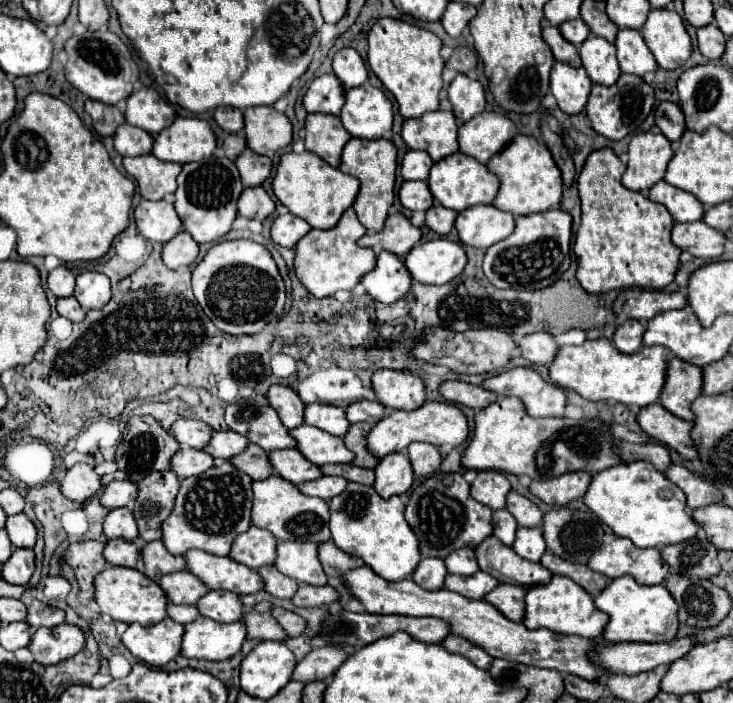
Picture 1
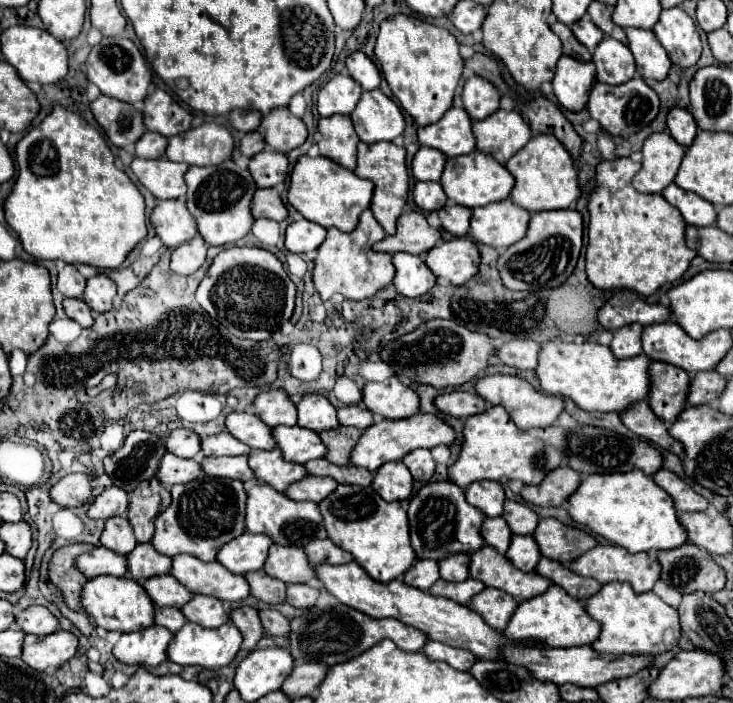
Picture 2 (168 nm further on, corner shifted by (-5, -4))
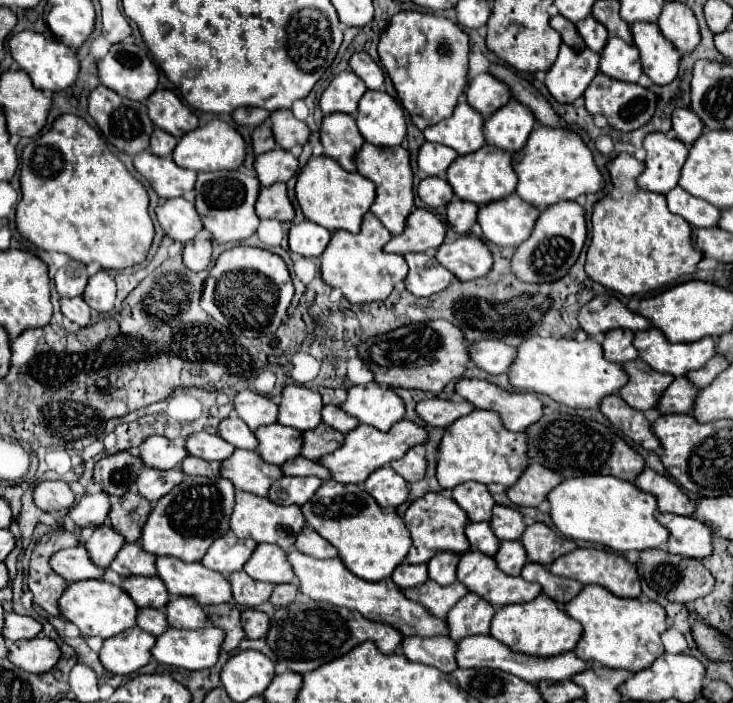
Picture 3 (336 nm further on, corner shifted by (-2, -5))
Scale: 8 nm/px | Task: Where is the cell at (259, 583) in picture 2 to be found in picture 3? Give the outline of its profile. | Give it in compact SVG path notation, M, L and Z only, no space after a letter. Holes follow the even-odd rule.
M232 572L228 576L228 580L232 584L232 594L238 604L258 606L258 604L268 602L274 592L274 584L248 578L246 572Z

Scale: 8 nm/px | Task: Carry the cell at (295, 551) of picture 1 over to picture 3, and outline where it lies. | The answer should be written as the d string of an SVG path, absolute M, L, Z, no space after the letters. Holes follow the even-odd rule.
M258 544L256 554L252 554L248 564L244 566L244 572L254 580L264 580L272 584L294 582L296 578L288 562L288 554L280 546L270 544Z

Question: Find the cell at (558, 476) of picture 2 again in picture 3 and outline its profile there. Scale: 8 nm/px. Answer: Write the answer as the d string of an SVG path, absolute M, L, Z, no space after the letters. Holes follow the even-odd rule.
M530 464L524 476L506 490L516 506L540 506L564 478L540 464Z

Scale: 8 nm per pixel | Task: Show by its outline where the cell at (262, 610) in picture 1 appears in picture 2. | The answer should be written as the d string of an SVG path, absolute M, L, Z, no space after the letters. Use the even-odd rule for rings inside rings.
M245 605L245 607L231 609L229 611L229 621L241 631L241 635L243 635L241 649L245 649L245 651L251 651L265 633L263 627L261 627L261 621L257 617L257 609L253 609L253 607Z

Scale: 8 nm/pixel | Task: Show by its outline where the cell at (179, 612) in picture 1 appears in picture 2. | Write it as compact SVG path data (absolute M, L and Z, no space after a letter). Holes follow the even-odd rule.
M161 607L161 609L155 609L155 625L161 625L171 633L177 633L185 625L185 617L175 607Z

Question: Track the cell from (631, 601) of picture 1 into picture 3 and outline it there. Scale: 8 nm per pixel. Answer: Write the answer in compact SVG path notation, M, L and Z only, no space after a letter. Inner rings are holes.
M592 584L584 586L582 594L572 598L572 602L564 606L564 610L584 628L580 644L574 650L584 660L594 660L608 668L624 668L638 672L650 666L664 652L660 634L668 628L666 612L654 600L642 602L640 598L636 600L618 598L604 586Z

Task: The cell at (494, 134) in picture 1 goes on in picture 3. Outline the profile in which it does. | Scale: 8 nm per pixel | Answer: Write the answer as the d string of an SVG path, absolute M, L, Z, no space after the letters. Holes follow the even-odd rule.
M510 100L484 122L486 144L506 152L518 152L526 144L534 124L532 112L520 102Z

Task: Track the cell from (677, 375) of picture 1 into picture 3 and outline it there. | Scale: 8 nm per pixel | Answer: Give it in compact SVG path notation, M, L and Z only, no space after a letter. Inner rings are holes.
M640 358L624 364L624 370L630 380L620 390L620 396L640 412L654 410L664 390L674 382L672 374L658 374Z

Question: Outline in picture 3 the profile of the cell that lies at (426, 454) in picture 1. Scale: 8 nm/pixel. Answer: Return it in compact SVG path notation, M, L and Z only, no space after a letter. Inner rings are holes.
M414 450L406 452L404 458L400 460L394 460L390 464L406 482L418 482L424 478L426 474L426 458Z

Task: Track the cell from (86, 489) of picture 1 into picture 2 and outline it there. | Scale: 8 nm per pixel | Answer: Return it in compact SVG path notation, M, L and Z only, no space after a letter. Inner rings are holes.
M83 473L65 475L51 487L49 495L61 507L79 507L91 499L91 479Z

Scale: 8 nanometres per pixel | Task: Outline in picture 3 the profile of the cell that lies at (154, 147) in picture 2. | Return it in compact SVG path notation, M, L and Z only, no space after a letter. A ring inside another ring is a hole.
M154 130L150 138L150 152L156 156L170 156L176 144L178 140L170 134L164 134L164 130Z

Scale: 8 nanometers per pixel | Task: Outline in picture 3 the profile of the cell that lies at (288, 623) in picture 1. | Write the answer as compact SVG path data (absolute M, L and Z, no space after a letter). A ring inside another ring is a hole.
M260 610L242 612L242 626L248 638L264 638L270 628L270 616Z

